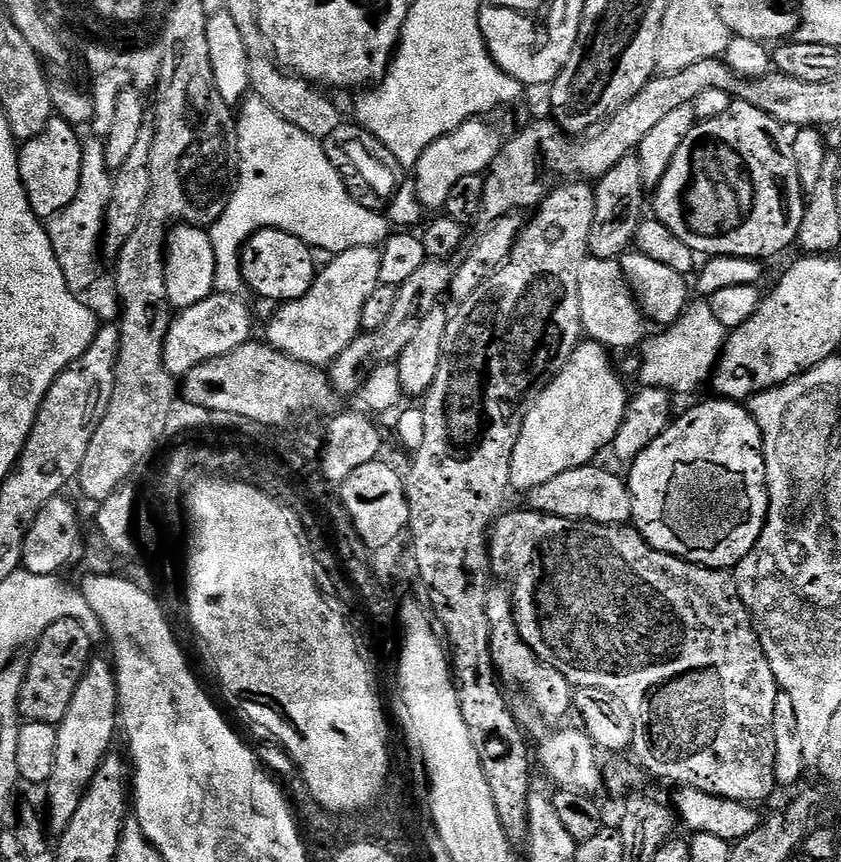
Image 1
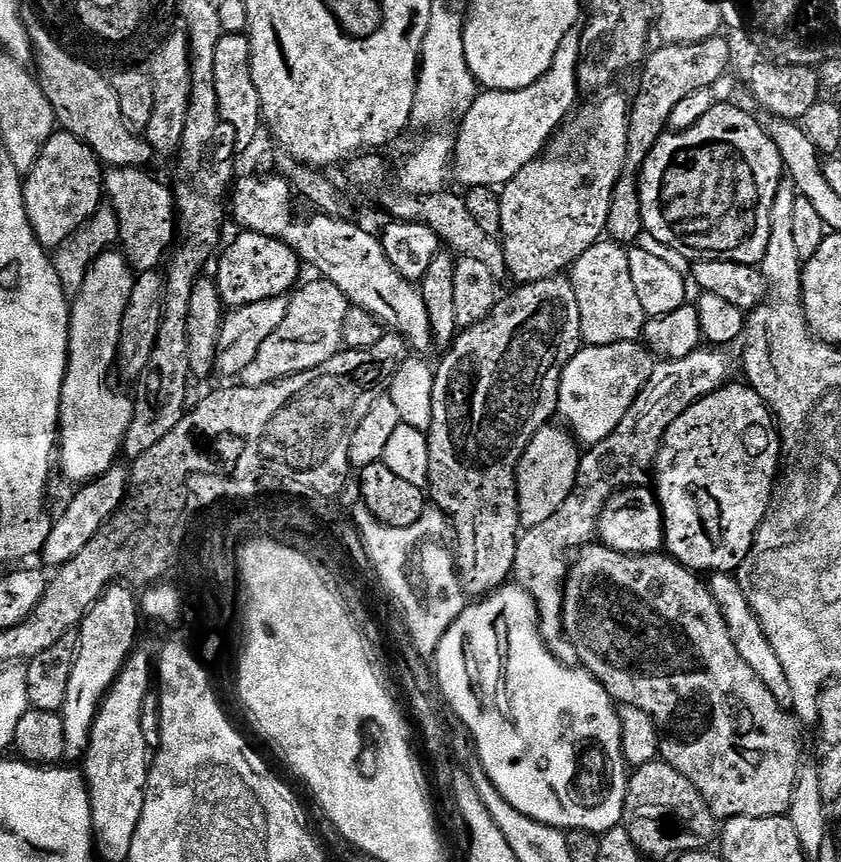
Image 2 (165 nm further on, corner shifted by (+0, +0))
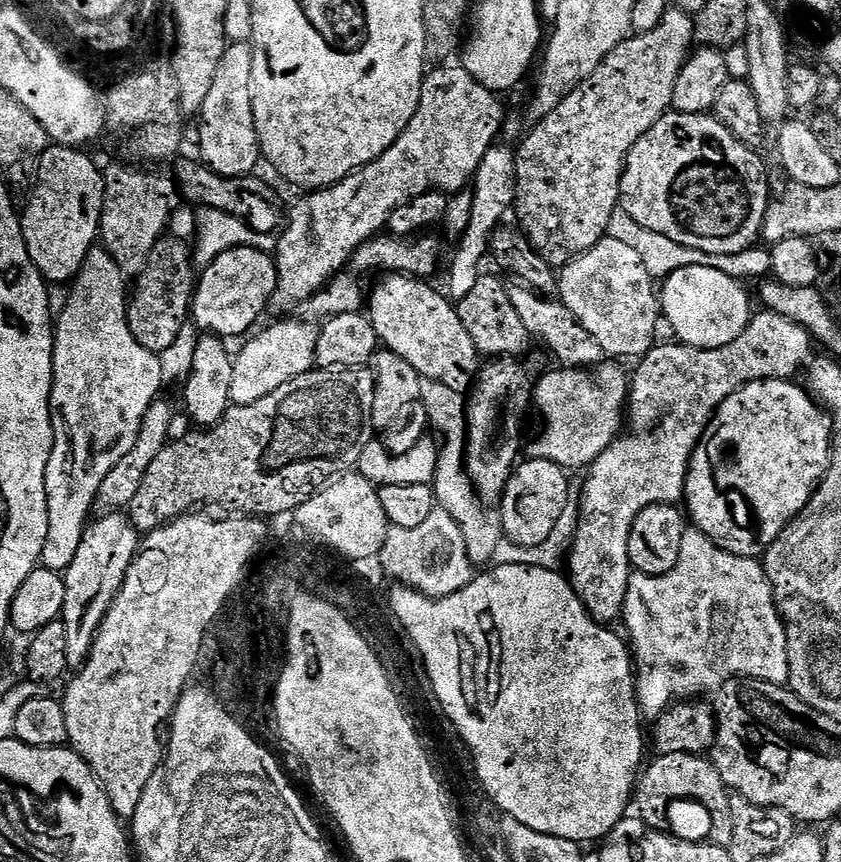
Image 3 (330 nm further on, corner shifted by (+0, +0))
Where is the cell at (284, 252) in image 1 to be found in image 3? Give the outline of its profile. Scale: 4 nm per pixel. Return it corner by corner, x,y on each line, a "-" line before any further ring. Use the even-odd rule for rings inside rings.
227,247
199,273
192,297
191,319
200,330
221,338
251,333
257,327
256,319
272,303
277,267
275,259
258,247

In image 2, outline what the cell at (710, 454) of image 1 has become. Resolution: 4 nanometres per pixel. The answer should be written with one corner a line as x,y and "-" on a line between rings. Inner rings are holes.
729,382
718,391
711,392
709,396
703,396
695,404
690,405
664,434
654,465
654,491
664,515
664,539
667,551
672,559
684,565
685,568
695,570
700,574
705,574
704,572
708,572
707,574
735,573
741,562
748,556
752,543
756,540
756,531
760,528
761,522
764,521
764,515
768,513
781,464
782,449
774,417
764,399
747,383
735,384
735,382

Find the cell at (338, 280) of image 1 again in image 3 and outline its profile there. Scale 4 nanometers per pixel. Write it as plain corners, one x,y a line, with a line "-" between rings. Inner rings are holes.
296,318
285,319
288,320
285,324
276,324
265,332
257,331
251,337
253,340
240,353
235,353
232,362
234,382
230,382
232,404
258,402
284,383
299,376
307,376
316,368
316,347
320,337
317,325
303,324
300,320
292,319

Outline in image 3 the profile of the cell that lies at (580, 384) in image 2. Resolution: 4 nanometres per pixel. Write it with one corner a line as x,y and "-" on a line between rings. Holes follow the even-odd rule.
619,363
600,364
597,380
591,376
591,371
563,366
557,367
557,372
545,371
539,377
534,404
544,415
544,429
532,445
527,445
526,452
531,459
549,460
565,470
583,469
595,462
598,454
621,435
630,376
616,364

